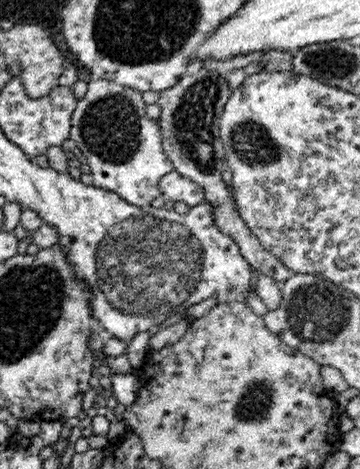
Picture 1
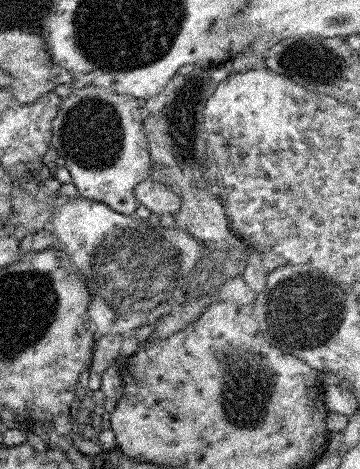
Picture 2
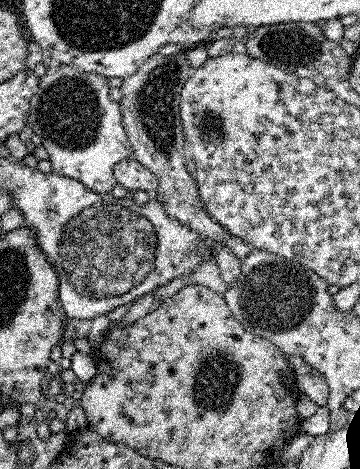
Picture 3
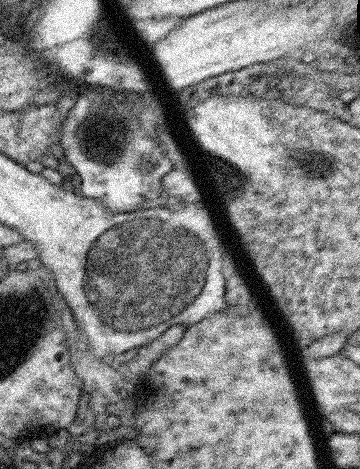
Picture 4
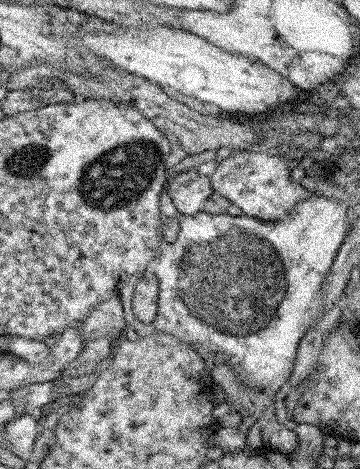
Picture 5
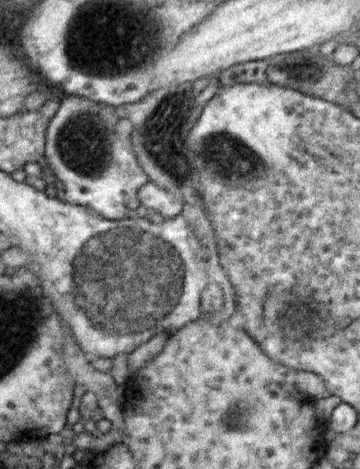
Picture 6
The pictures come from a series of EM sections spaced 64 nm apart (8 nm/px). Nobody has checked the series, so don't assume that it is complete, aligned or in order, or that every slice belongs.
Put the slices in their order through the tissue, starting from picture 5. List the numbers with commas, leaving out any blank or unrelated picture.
5, 4, 6, 1, 3, 2

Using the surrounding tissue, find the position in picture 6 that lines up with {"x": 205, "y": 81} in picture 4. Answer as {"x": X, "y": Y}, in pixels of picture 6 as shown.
{"x": 231, "y": 69}

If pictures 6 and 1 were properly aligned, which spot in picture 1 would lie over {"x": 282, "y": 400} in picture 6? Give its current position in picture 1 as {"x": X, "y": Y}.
{"x": 297, "y": 392}

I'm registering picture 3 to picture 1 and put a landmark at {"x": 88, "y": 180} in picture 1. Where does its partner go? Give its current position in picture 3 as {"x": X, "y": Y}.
{"x": 45, "y": 166}

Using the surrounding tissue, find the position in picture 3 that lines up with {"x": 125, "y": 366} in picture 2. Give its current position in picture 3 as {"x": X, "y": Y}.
{"x": 97, "y": 346}

